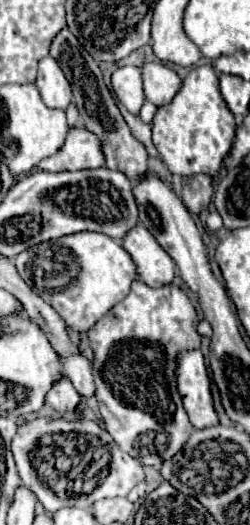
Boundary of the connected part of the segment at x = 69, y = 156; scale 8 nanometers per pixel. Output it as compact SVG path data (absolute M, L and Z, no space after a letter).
M70 127L64 145L56 155L42 159L36 167L42 171L82 171L104 167L104 151L100 139L86 127Z

